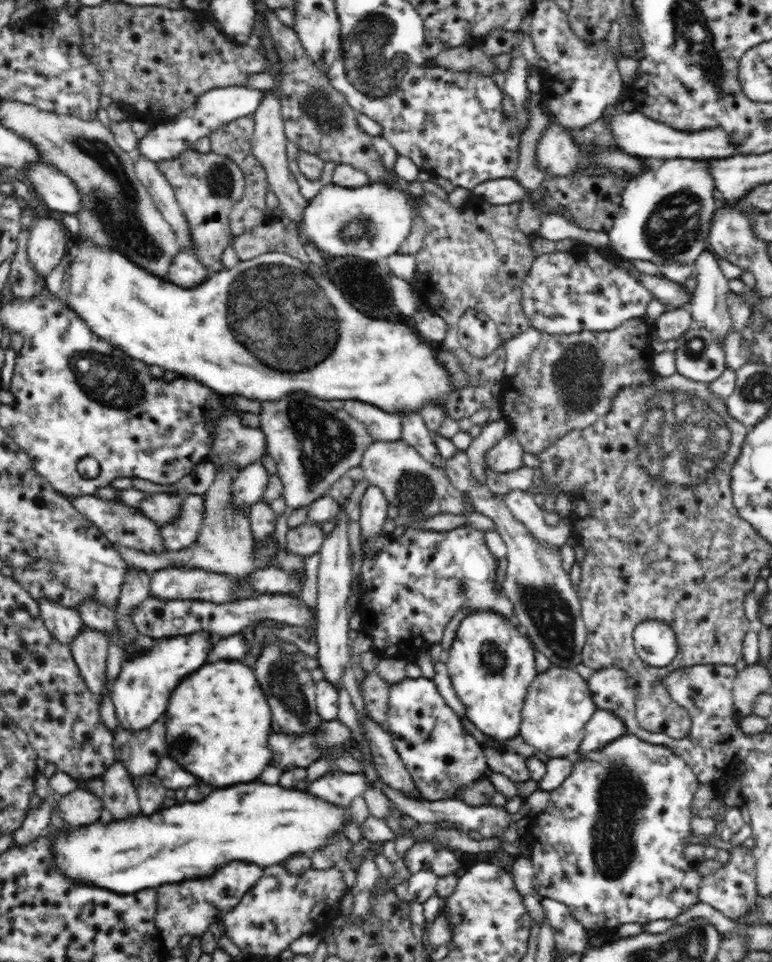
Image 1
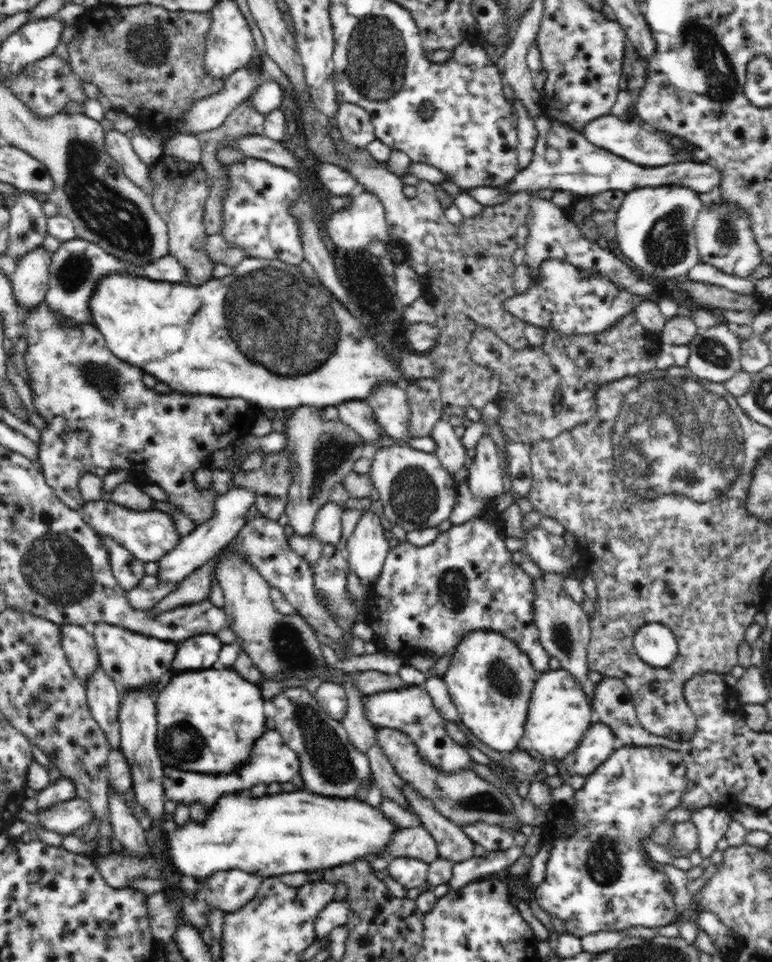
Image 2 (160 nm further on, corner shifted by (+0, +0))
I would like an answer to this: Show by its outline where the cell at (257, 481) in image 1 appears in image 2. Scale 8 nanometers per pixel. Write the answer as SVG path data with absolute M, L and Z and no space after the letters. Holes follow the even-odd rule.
M232 488L218 496L214 502L212 518L197 526L191 533L184 535L174 550L157 561L158 570L155 576L164 582L181 583L190 573L206 564L212 557L216 557L222 548L236 538L240 529L248 522L247 512L251 506L256 507L255 498L255 494L245 488Z

